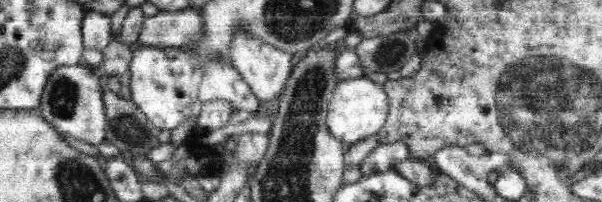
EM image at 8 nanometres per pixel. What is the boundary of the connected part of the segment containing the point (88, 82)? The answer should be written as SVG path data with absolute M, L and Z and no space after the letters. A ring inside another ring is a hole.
M84 62L78 66L59 67L47 78L42 91L40 114L59 133L99 145L106 141L106 111L103 105L103 84L100 77Z

